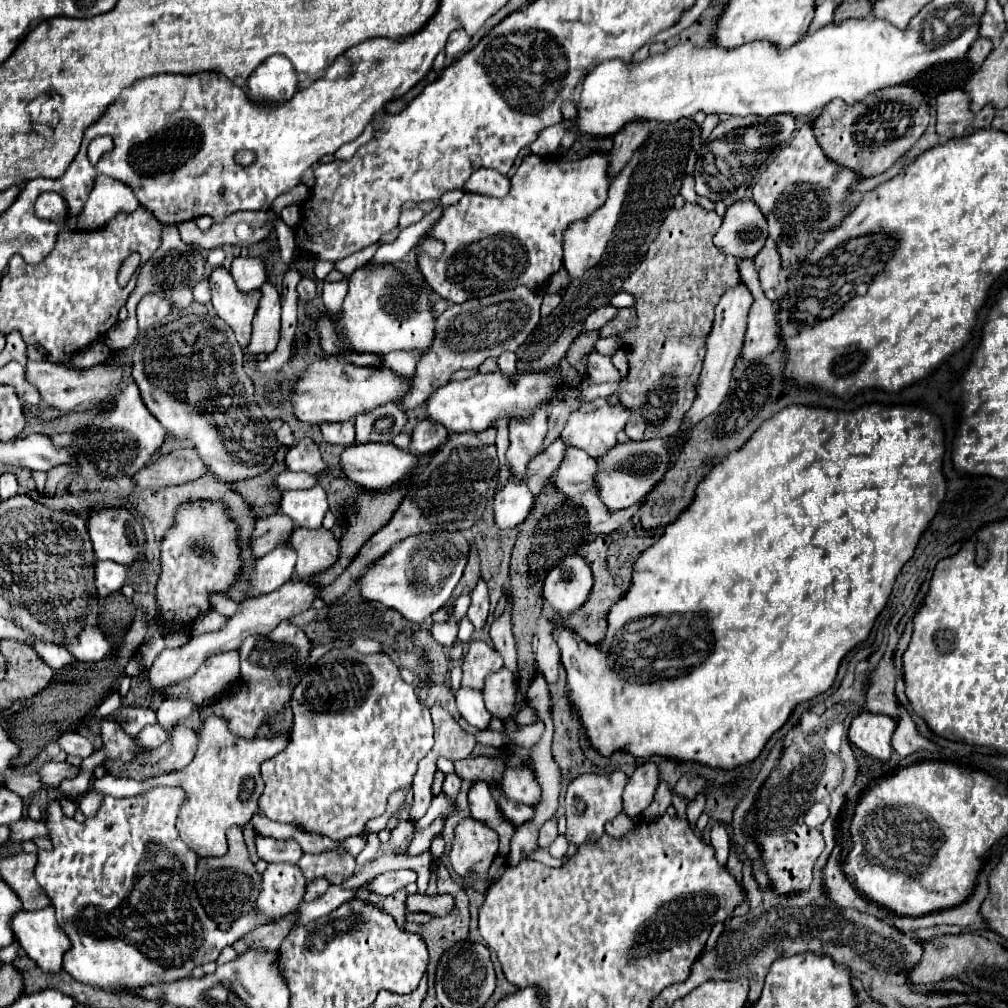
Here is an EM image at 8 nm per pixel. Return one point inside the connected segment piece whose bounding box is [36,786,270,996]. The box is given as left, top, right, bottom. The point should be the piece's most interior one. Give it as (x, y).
(122, 883)

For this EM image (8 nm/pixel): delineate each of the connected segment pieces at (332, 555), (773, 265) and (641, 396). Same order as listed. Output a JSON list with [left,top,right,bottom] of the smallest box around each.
[[290,528,340,578],[754,240,780,290],[618,202,740,442]]

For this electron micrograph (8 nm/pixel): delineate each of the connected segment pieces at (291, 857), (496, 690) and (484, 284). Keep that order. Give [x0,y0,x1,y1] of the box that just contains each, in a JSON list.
[[256,836,302,864],[482,668,518,720],[420,152,608,304]]

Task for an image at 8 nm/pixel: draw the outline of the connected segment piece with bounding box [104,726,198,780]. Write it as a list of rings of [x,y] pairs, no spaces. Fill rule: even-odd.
[[[176,726],[170,738],[158,750],[144,752],[128,764],[110,760],[106,760],[104,764],[112,776],[146,780],[156,774],[182,770],[196,754],[196,748],[198,748],[198,734],[186,726]]]

